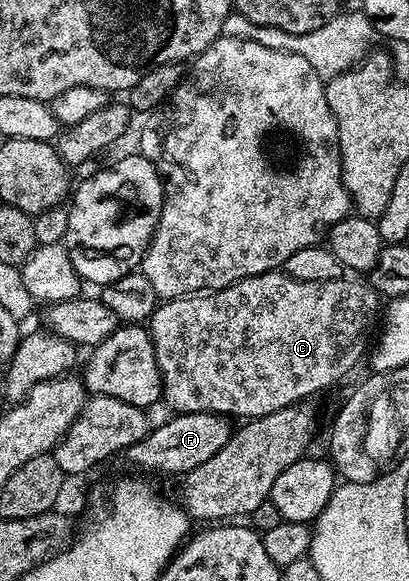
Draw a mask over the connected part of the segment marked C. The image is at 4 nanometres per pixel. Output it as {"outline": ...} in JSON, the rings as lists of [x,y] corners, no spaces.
{"outline":[[[279,269],[267,270],[264,274],[255,274],[249,278],[238,280],[229,286],[223,286],[220,290],[190,294],[186,298],[169,298],[161,301],[152,311],[151,318],[147,319],[146,326],[152,335],[154,344],[154,356],[158,360],[158,372],[160,373],[160,385],[162,387],[163,401],[168,407],[178,414],[222,414],[233,419],[251,420],[270,416],[270,412],[278,412],[287,406],[294,406],[308,400],[311,394],[324,390],[327,386],[335,384],[339,378],[344,378],[356,366],[356,361],[365,354],[370,346],[368,333],[372,330],[372,321],[377,321],[382,310],[382,302],[375,290],[367,281],[355,282],[352,278],[341,276],[325,282],[303,282],[294,280],[289,274]]]}

